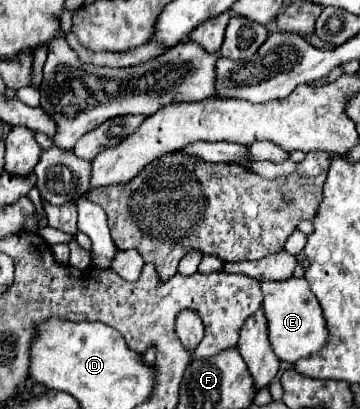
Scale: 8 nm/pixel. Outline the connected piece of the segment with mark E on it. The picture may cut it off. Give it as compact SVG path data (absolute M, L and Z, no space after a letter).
M290 277L286 281L264 281L262 293L262 309L268 317L268 337L276 357L294 365L298 359L316 355L328 339L328 329L322 317L322 307L318 305L318 299L314 299L314 293L310 293L310 283L304 277Z

